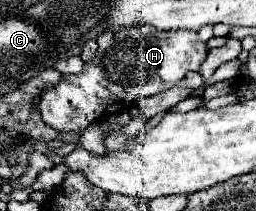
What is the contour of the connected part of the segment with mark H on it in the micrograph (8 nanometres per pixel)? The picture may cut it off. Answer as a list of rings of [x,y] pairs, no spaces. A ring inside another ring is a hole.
[[[149,25],[117,33],[103,31],[97,37],[97,45],[97,55],[83,65],[81,73],[63,75],[57,87],[43,93],[39,103],[41,117],[57,131],[81,133],[93,121],[127,111],[131,103],[173,87],[185,73],[199,71],[207,55],[207,47],[195,31],[161,33]]]

